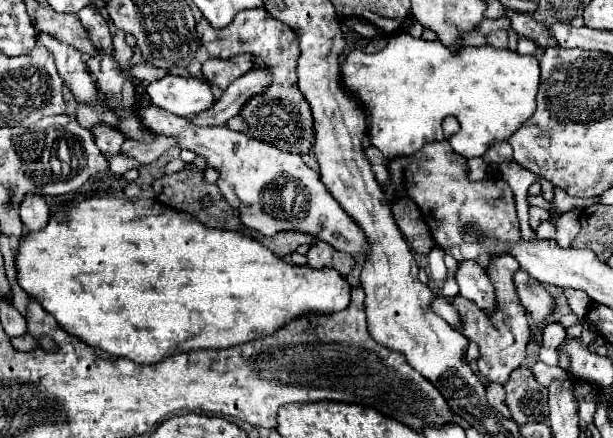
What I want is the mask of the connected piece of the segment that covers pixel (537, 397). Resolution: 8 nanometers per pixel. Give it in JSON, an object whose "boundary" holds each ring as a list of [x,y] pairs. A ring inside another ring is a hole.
{"boundary":[[[520,366],[510,374],[506,402],[516,422],[546,422],[548,420],[548,388],[536,382],[530,368]]]}

